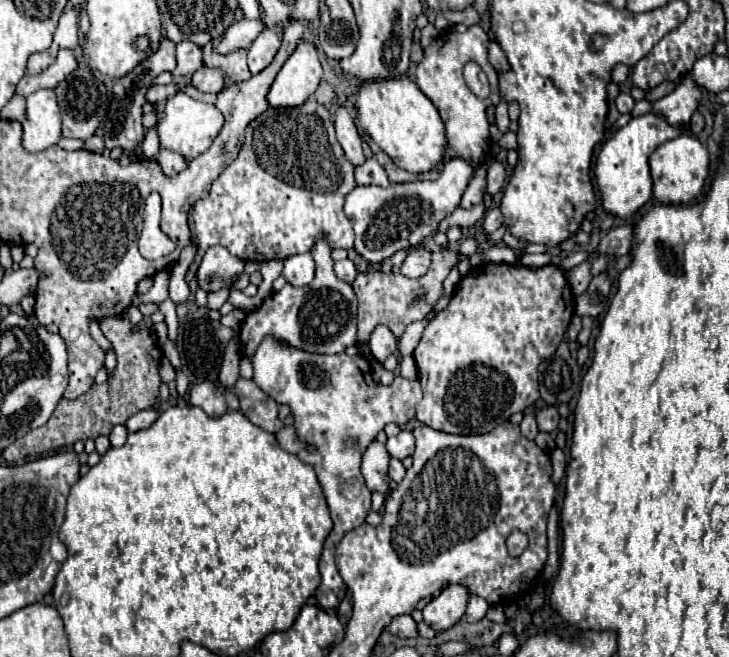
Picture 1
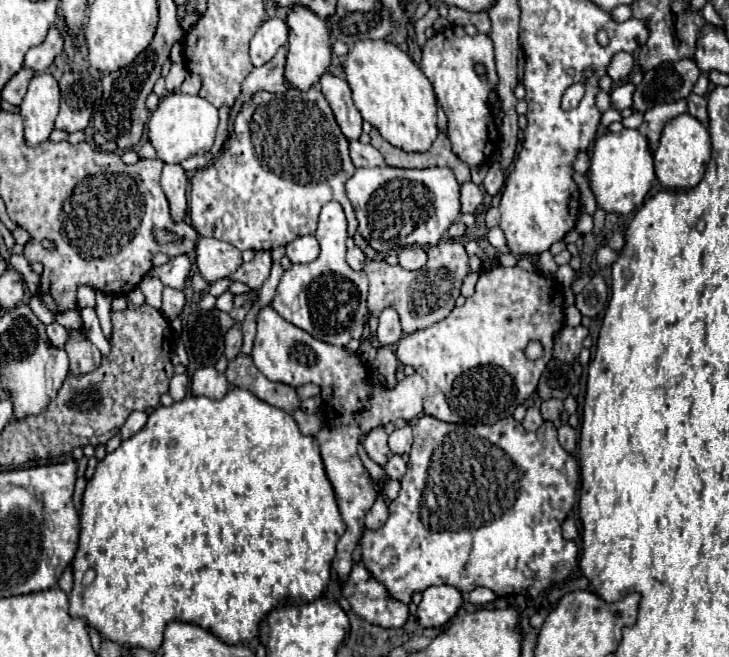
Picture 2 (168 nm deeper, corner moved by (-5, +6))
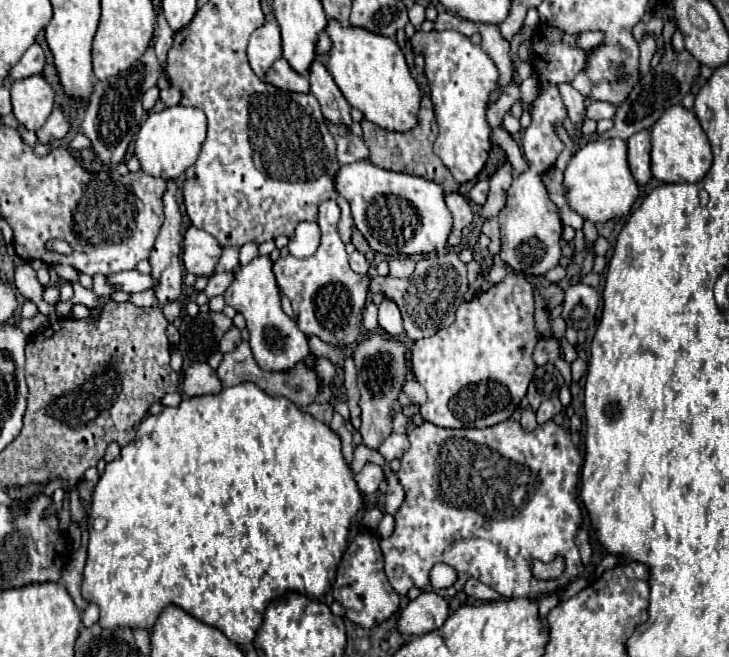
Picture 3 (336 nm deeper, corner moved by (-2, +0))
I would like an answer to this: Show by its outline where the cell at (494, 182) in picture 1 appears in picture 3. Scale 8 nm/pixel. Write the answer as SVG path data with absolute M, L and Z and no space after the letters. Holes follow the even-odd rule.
M479 180L479 182L471 188L469 198L471 198L475 204L483 206L483 204L485 204L485 198L487 198L487 192L489 192L489 182L487 182L487 180Z

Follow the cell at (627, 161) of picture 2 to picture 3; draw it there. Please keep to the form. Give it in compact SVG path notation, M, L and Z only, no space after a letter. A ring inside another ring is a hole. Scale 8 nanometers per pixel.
M609 138L589 142L583 148L579 148L565 170L565 188L569 206L585 220L601 224L611 218L629 214L641 188L637 186L637 180L629 170L627 142L621 138Z

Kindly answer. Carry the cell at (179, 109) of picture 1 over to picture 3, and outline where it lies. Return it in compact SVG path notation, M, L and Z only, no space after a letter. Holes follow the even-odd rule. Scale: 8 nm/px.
M171 106L163 112L153 112L143 122L137 140L135 140L135 154L141 162L143 172L151 176L161 176L165 180L175 180L181 172L185 172L197 160L201 146L207 134L207 118L201 108L189 106Z

